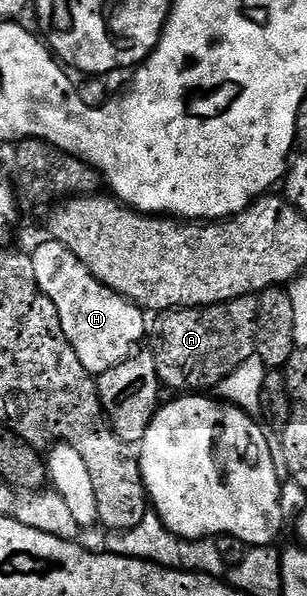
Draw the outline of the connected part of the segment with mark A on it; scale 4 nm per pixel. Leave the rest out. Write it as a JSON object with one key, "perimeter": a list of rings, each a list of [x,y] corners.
{"perimeter":[[[258,297],[234,298],[218,302],[216,306],[197,306],[165,310],[154,315],[149,322],[149,351],[155,358],[156,372],[164,387],[175,392],[207,392],[219,385],[227,376],[239,368],[245,360],[255,356],[255,333],[257,332]]]}

